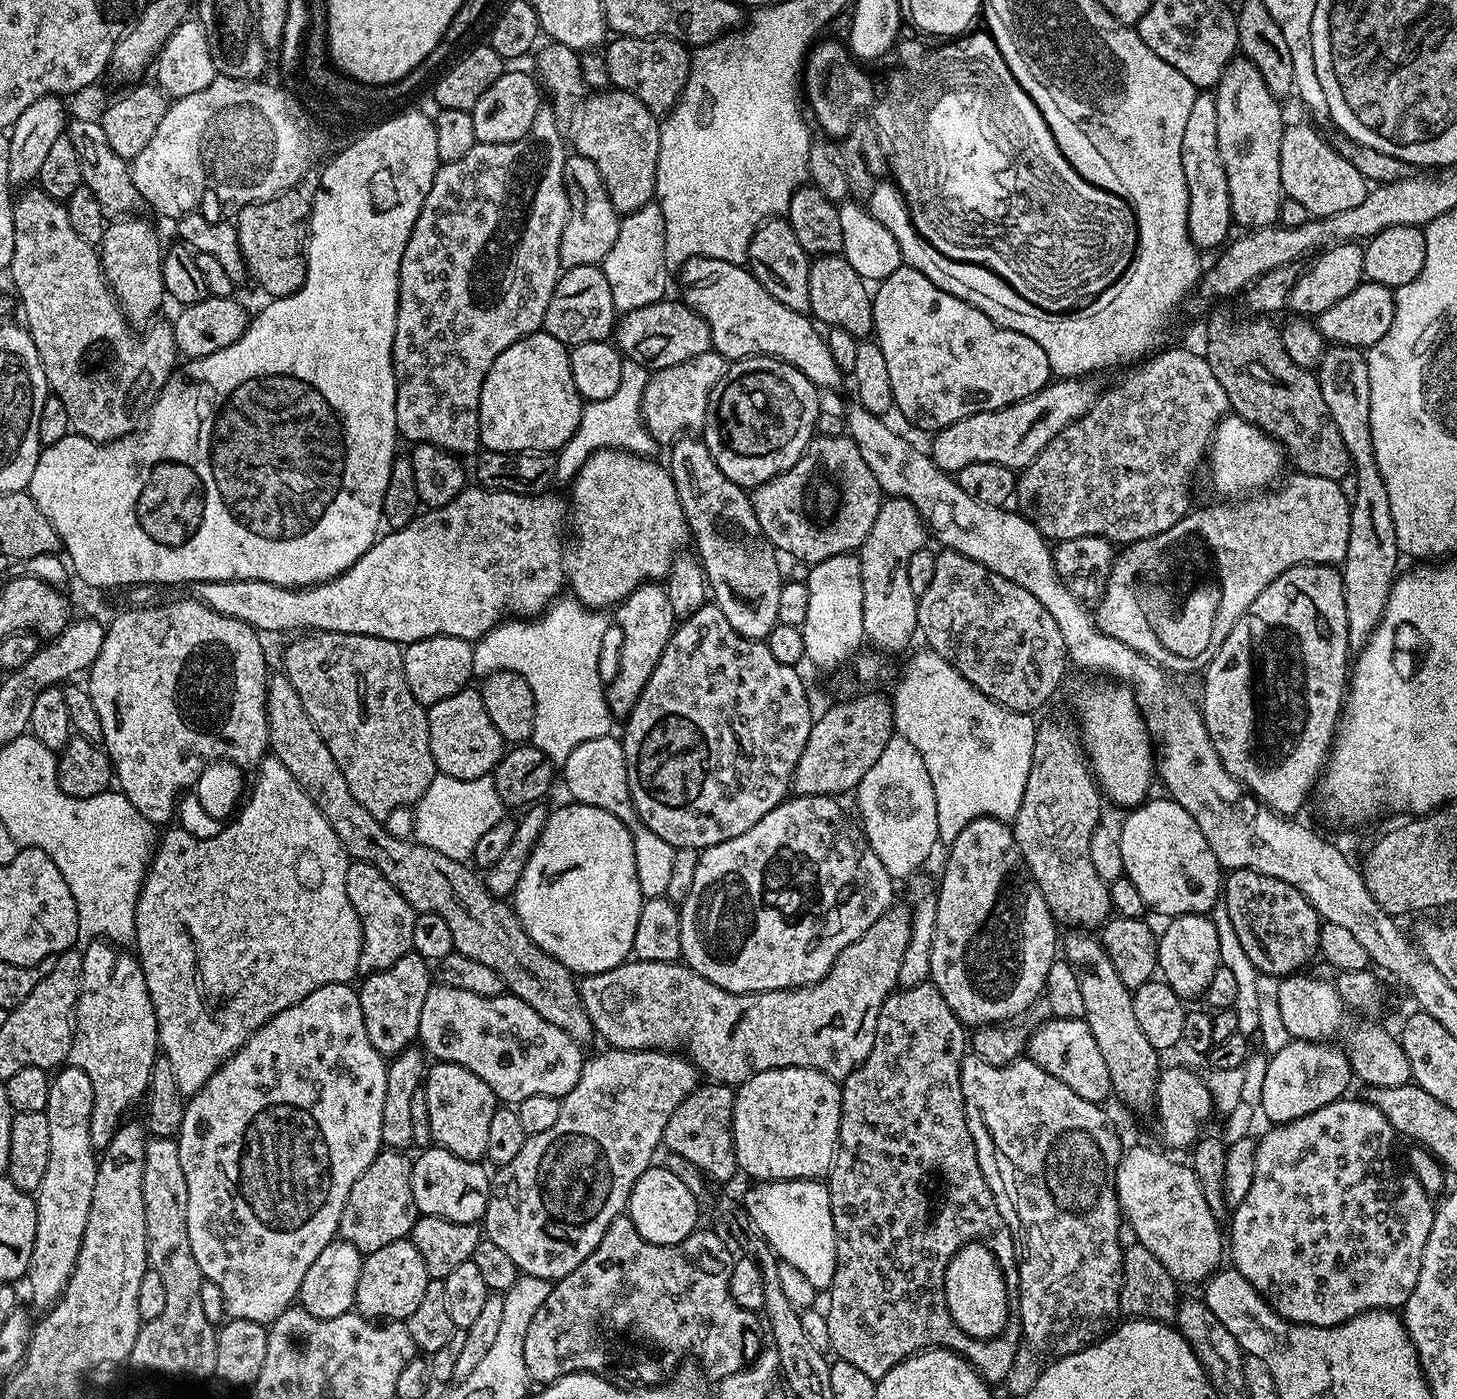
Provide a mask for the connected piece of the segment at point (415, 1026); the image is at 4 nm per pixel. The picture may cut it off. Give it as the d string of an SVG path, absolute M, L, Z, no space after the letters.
M413 950L407 956L398 958L398 962L394 962L392 968L386 969L385 972L371 973L365 979L368 981L362 986L359 985L360 1005L366 1022L366 1034L370 1034L370 1042L381 1056L385 1058L398 1056L413 1043L411 1040L415 1041L419 1037L422 1002L426 1002L426 994L434 986L434 979L432 980L431 974L428 973L428 968L430 968L429 961Z

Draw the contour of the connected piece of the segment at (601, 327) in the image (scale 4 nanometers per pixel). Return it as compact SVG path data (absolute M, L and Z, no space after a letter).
M587 264L567 269L557 280L550 306L546 306L543 331L548 332L558 342L566 346L575 346L594 342L607 341L614 332L614 319L618 311L611 298L610 286L600 266Z

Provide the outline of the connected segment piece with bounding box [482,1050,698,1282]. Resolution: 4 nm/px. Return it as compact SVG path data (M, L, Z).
M607 1050L601 1056L585 1059L582 1066L582 1074L578 1082L560 1100L558 1110L558 1122L550 1126L550 1130L542 1130L542 1134L534 1134L525 1139L522 1150L518 1150L514 1162L503 1165L500 1172L495 1173L494 1187L491 1189L488 1198L488 1209L484 1212L482 1221L482 1232L487 1240L494 1242L500 1249L514 1262L521 1273L525 1276L541 1276L543 1280L555 1282L561 1280L566 1274L570 1274L585 1260L589 1254L602 1242L610 1222L621 1215L627 1209L628 1196L632 1192L634 1182L653 1163L652 1155L656 1152L656 1147L661 1147L666 1122L670 1122L670 1114L683 1100L688 1097L698 1086L698 1072L687 1059L676 1054L669 1054L659 1050Z

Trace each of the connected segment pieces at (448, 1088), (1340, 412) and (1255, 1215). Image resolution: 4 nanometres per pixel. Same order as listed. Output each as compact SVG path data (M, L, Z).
M436 1062L433 1063L433 1065L432 1069L430 1069L430 1067L427 1069L426 1083L423 1085L426 1090L426 1106L430 1110L430 1130L432 1131L432 1139L437 1145L439 1145L439 1147L450 1150L458 1158L462 1158L463 1160L479 1161L486 1153L486 1141L490 1135L490 1120L494 1118L494 1114L498 1109L496 1095L492 1093L490 1086L486 1086L486 1082L482 1082L482 1078L478 1078L478 1074L474 1074L462 1066L458 1066L457 1064L445 1064L443 1062Z
M1346 345L1332 346L1321 355L1320 366L1316 368L1319 392L1327 409L1338 426L1342 440L1346 443L1349 459L1354 472L1378 472L1376 460L1373 458L1371 432L1369 422L1369 368L1365 355L1357 348Z
M1341 1098L1334 1101L1332 1104L1322 1106L1318 1110L1314 1110L1309 1116L1300 1116L1297 1120L1289 1120L1287 1122L1277 1123L1264 1137L1259 1137L1256 1145L1256 1161L1254 1162L1254 1180L1250 1182L1250 1190L1246 1190L1246 1198L1242 1198L1242 1206L1238 1206L1231 1213L1232 1216L1232 1233L1227 1233L1226 1244L1230 1249L1230 1256L1232 1252L1232 1260L1230 1260L1231 1267L1235 1268L1237 1272L1240 1272L1242 1278L1246 1280L1253 1287L1257 1296L1268 1304L1268 1307L1276 1313L1277 1316L1281 1316L1284 1320L1290 1320L1293 1324L1313 1324L1315 1328L1330 1328L1335 1329L1336 1324L1340 1326L1347 1325L1348 1319L1351 1316L1357 1316L1360 1312L1365 1312L1369 1308L1387 1308L1391 1306L1403 1305L1407 1300L1409 1294L1414 1290L1414 1286L1418 1282L1418 1274L1420 1273L1420 1267L1422 1266L1422 1258L1424 1257L1424 1251L1426 1250L1426 1238L1430 1238L1430 1226L1434 1222L1436 1217L1434 1211L1434 1204L1431 1204L1429 1193L1426 1191L1423 1183L1415 1175L1409 1174L1409 1176L1395 1176L1396 1168L1392 1165L1392 1137L1394 1137L1394 1131L1391 1123L1384 1116L1383 1110L1376 1108L1372 1104L1368 1104L1365 1100L1359 1100L1357 1098Z

